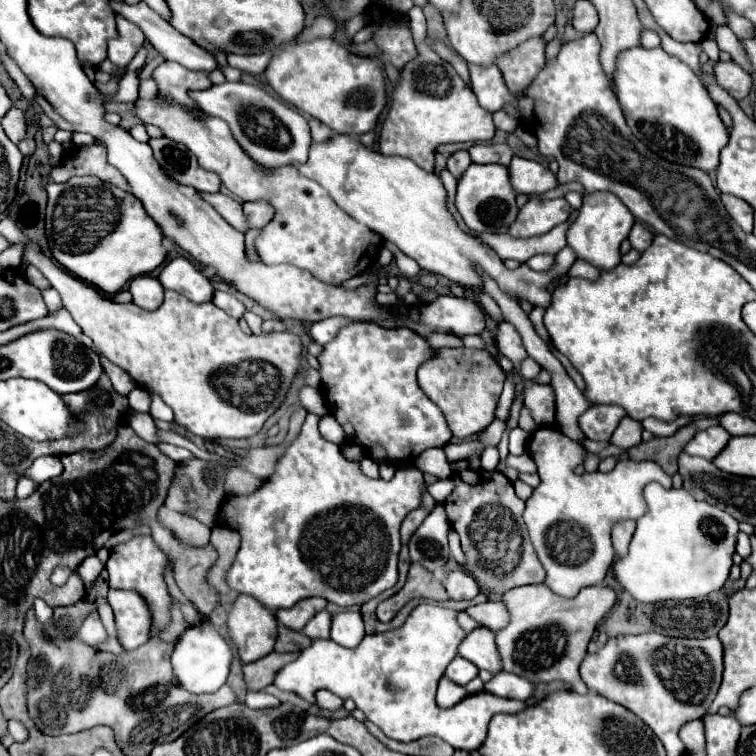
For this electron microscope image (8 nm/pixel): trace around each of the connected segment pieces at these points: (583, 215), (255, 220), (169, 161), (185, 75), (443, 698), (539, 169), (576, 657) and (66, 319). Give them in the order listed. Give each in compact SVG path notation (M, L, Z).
M593 192L583 196L581 212L577 212L577 218L567 230L567 246L577 254L577 258L589 262L595 268L601 270L613 270L621 262L619 244L627 238L629 230L633 228L635 218L627 210L621 200L611 192Z
M245 202L243 214L247 218L247 228L255 230L255 228L263 228L271 222L273 208L267 202Z
M151 138L149 146L153 148L153 156L163 172L167 172L167 176L175 182L183 186L193 186L197 192L219 192L219 174L199 168L195 156L187 150L187 146L169 138Z
M161 62L153 70L153 80L157 82L157 92L159 96L169 102L169 104L181 104L189 108L191 112L199 110L197 104L191 100L189 92L191 90L205 90L211 88L209 72L195 72L189 68L183 68L177 62Z
M445 676L439 680L439 688L437 688L437 704L441 708L451 708L455 704L459 704L463 698L467 696L467 690L451 680L447 680Z
M515 156L509 164L509 174L511 174L511 184L515 192L523 194L545 194L553 188L559 186L557 176L549 172L549 168L541 166L539 162L525 160Z
M535 584L535 586L519 586L513 590L507 590L503 594L503 604L507 606L507 612L509 612L509 624L503 630L495 632L495 644L499 650L501 662L503 662L503 670L523 676L535 684L537 682L547 684L553 680L561 680L561 682L567 682L571 690L579 694L589 692L579 676L579 664L583 656L587 654L587 644L595 632L597 622L615 604L615 592L605 586L589 586L589 588L579 590L575 598L561 598L561 596L555 596L545 584Z
M59 310L55 312L55 316L45 316L45 318L39 318L39 320L33 320L33 326L35 330L39 328L57 328L65 334L71 334L71 336L81 336L81 328L73 322L71 314L67 314L67 310Z

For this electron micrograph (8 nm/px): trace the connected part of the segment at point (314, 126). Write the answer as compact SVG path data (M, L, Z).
M311 118L309 126L311 126L311 136L313 136L315 142L327 142L333 136L333 132L323 122L319 122L319 120Z

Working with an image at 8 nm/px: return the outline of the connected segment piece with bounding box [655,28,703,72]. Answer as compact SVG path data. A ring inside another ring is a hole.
M661 28L655 30L659 36L661 36L661 48L673 56L677 56L681 62L685 62L693 72L697 72L701 68L699 64L699 54L703 52L701 44L695 42L695 44L679 44L675 42L673 38L669 38Z

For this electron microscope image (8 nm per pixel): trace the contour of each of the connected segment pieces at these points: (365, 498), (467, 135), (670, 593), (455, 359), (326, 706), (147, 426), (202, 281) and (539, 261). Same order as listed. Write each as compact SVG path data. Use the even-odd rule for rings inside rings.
M307 414L299 436L279 458L275 472L263 488L249 496L225 498L219 512L219 524L241 534L241 548L235 562L227 570L227 586L239 594L253 596L269 610L289 608L311 596L325 598L337 606L355 606L371 600L371 596L393 588L397 582L399 558L399 526L403 518L421 506L423 472L419 468L399 468L393 480L371 480L359 472L355 462L341 456L341 448L325 440L319 430L319 416Z
M419 50L417 58L407 62L399 70L399 82L393 86L391 102L387 116L381 126L379 134L379 152L385 156L397 154L411 158L419 168L427 172L435 172L435 150L441 144L451 144L451 142L489 142L495 134L495 126L491 120L491 112L479 106L475 94L465 86L465 82L459 78L455 68L445 62L439 54L433 50Z
M653 482L643 488L643 498L647 512L637 518L627 556L613 562L615 580L623 590L641 604L655 604L667 600L693 600L721 588L733 566L731 556L735 552L739 522L727 512L695 500L689 492L683 492L683 488L665 490ZM705 518L719 522L723 538L715 542L701 530Z
M441 348L435 358L419 368L417 378L425 396L443 412L453 436L465 440L487 428L495 418L493 412L503 392L505 372L499 368L497 358L489 352L471 348Z
M319 690L319 692L315 694L315 698L317 698L317 704L319 704L323 710L329 710L329 712L335 712L335 710L339 710L339 708L343 706L343 700L341 700L339 696L327 692L327 690Z
M131 412L131 418L129 418L129 424L131 428L135 430L135 434L139 438L143 438L145 442L149 444L159 444L159 434L157 434L157 426L153 422L153 418L149 414L139 414L139 412Z
M187 258L171 260L159 274L159 282L163 284L165 290L181 292L187 300L195 304L211 302L213 292L215 292L213 284Z
M537 254L537 256L533 256L533 258L529 258L527 260L527 266L529 268L533 268L533 270L545 270L545 268L549 268L553 264L553 256L543 256L543 254Z

